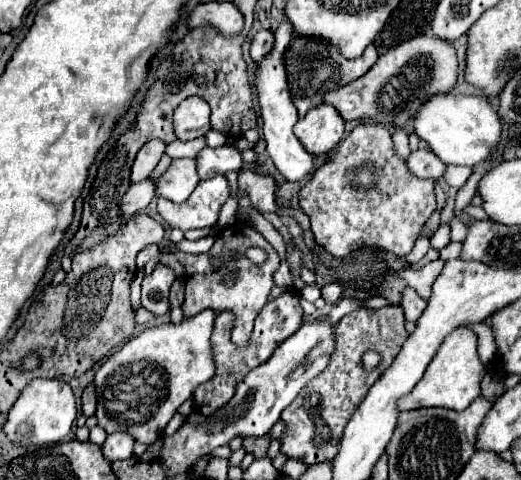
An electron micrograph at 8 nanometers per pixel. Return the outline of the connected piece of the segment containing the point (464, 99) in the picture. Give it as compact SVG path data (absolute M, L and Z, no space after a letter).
M435 94L415 112L415 134L445 162L459 166L477 166L485 160L493 146L501 142L501 120L485 96L453 96Z

